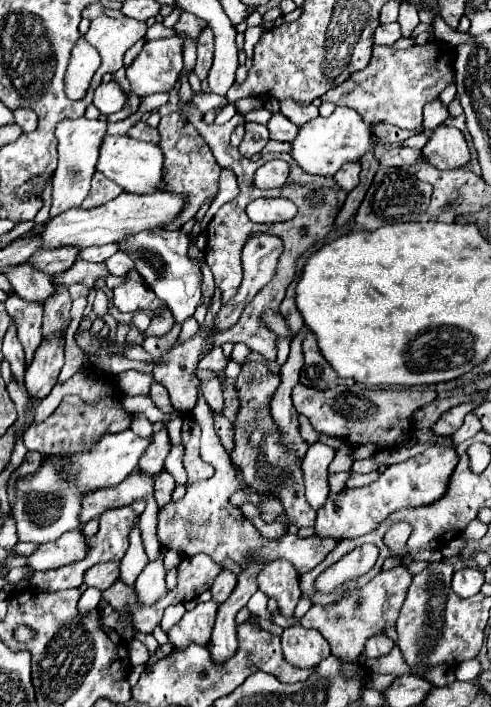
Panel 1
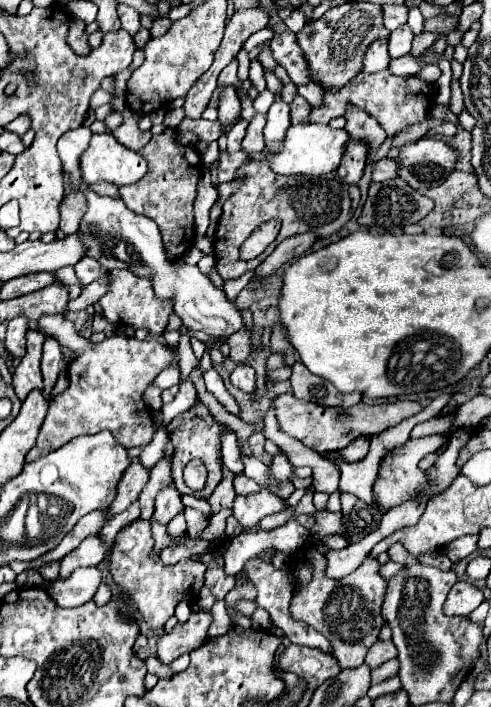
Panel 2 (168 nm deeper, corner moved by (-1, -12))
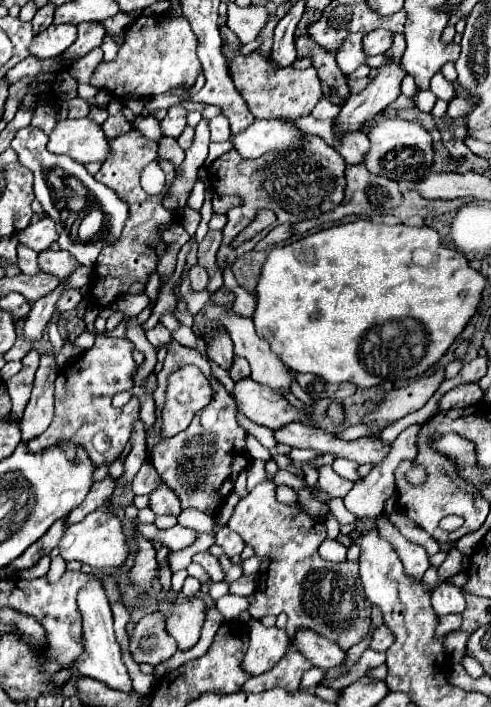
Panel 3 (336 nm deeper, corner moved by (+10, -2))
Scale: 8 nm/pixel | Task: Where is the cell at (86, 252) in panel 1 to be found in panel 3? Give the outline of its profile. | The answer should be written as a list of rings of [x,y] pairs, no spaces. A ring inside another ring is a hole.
[[[47,250],[47,252],[41,252],[39,254],[37,264],[39,264],[39,270],[41,272],[57,274],[57,278],[63,280],[65,276],[69,276],[75,270],[77,260],[69,252],[63,252],[63,250],[59,250],[59,252]]]

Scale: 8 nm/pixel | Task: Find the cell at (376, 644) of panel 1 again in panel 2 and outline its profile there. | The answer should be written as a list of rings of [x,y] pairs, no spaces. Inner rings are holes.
[[[378,640],[378,642],[368,650],[368,654],[366,654],[366,664],[368,664],[370,668],[378,668],[380,664],[396,658],[396,654],[398,654],[398,652],[396,652],[396,646],[394,646],[392,642],[382,642],[382,640]]]

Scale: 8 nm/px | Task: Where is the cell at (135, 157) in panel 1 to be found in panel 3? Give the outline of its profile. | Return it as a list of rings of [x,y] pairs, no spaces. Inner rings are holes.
[[[91,118],[61,120],[49,134],[47,150],[53,154],[67,154],[75,162],[87,164],[105,160],[109,156],[109,140],[101,126]]]

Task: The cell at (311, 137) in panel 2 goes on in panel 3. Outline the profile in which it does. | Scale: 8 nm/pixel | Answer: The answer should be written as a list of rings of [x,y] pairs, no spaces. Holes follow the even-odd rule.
[[[255,120],[241,134],[231,138],[233,148],[243,158],[259,158],[269,150],[287,150],[301,144],[303,132],[287,120]]]

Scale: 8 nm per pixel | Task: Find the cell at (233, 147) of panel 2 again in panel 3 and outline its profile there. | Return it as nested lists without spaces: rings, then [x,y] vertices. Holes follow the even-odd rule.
[[[215,116],[209,120],[209,130],[211,130],[211,142],[225,142],[231,138],[229,122],[225,116]]]

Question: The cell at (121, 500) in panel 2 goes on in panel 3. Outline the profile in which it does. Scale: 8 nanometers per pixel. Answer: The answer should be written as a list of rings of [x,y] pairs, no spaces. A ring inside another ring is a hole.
[[[105,478],[103,482],[95,482],[85,498],[85,502],[81,502],[81,506],[77,506],[77,510],[73,510],[69,514],[69,518],[65,518],[65,526],[71,526],[75,522],[81,522],[89,512],[97,510],[97,506],[103,506],[103,502],[107,502],[107,498],[113,492],[113,480]]]

